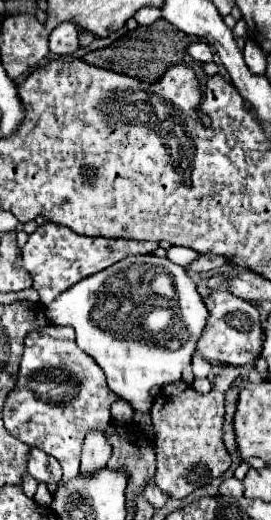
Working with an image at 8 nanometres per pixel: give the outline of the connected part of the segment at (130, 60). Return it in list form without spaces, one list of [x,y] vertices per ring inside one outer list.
[[[159,19],[159,21],[155,21],[153,25],[147,25],[147,27],[145,27],[145,25],[139,25],[135,31],[127,31],[127,33],[125,33],[121,39],[117,39],[113,45],[103,47],[103,49],[97,49],[97,51],[91,51],[91,53],[87,53],[83,59],[85,59],[87,63],[91,63],[91,65],[101,67],[101,69],[109,69],[109,71],[115,71],[115,73],[123,73],[123,75],[135,77],[135,79],[145,81],[145,83],[155,83],[155,81],[159,81],[159,79],[163,77],[163,73],[165,73],[171,65],[183,63],[183,65],[191,67],[191,69],[197,73],[201,85],[205,87],[209,77],[207,77],[207,73],[203,71],[203,63],[195,61],[195,59],[187,53],[187,47],[193,45],[193,43],[197,43],[197,41],[199,41],[199,37],[187,35],[187,33],[175,29],[173,25],[169,25],[167,21]]]

